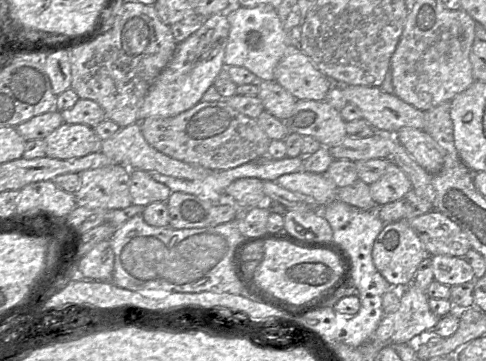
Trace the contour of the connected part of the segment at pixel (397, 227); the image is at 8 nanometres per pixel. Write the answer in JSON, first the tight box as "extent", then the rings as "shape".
{"extent":[372,220,428,290],"shape":[[[407,220],[385,224],[376,237],[372,249],[372,259],[377,270],[394,289],[400,290],[412,283],[419,264],[427,256],[428,253]]]}

